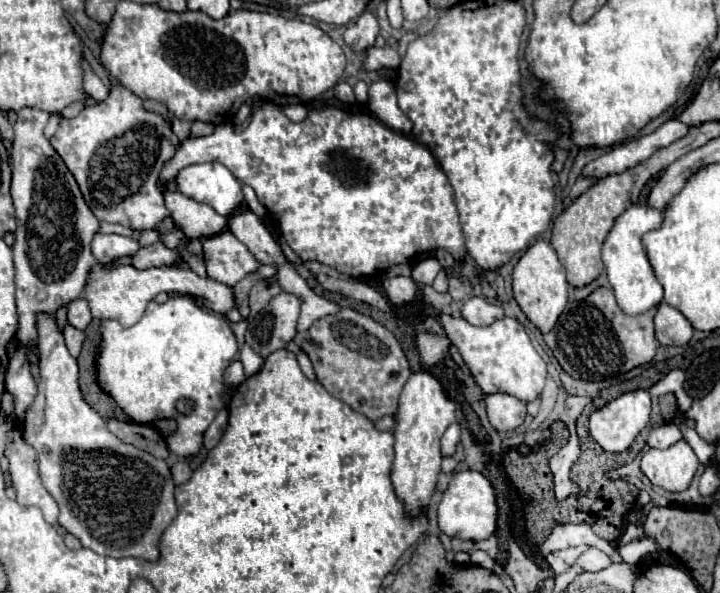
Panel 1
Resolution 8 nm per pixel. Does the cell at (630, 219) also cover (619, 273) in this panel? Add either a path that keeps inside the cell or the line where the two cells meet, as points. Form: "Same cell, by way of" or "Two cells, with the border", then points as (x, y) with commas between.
Same cell, by way of (625, 255)

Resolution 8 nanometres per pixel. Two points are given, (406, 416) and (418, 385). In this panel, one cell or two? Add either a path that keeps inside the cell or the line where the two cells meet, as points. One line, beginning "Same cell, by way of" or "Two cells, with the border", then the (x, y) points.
Same cell, by way of (407, 404)

